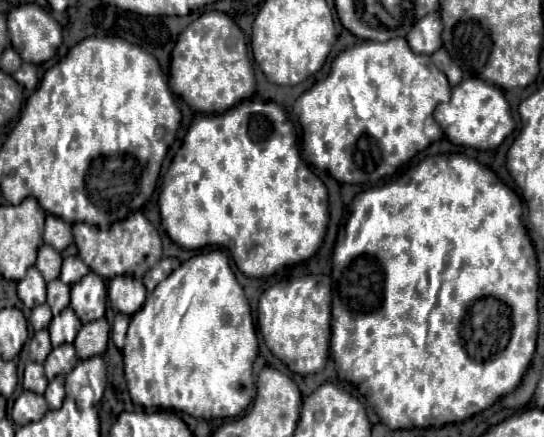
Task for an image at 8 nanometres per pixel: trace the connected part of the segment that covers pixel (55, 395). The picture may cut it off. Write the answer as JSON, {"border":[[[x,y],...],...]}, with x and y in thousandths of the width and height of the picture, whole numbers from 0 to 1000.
{"border":[[[105,860],[101,870],[90,874],[86,883],[86,897],[83,897],[83,915],[90,924],[90,934],[108,934],[116,911],[119,911],[119,888],[116,888],[116,874],[119,865],[116,860]]]}

